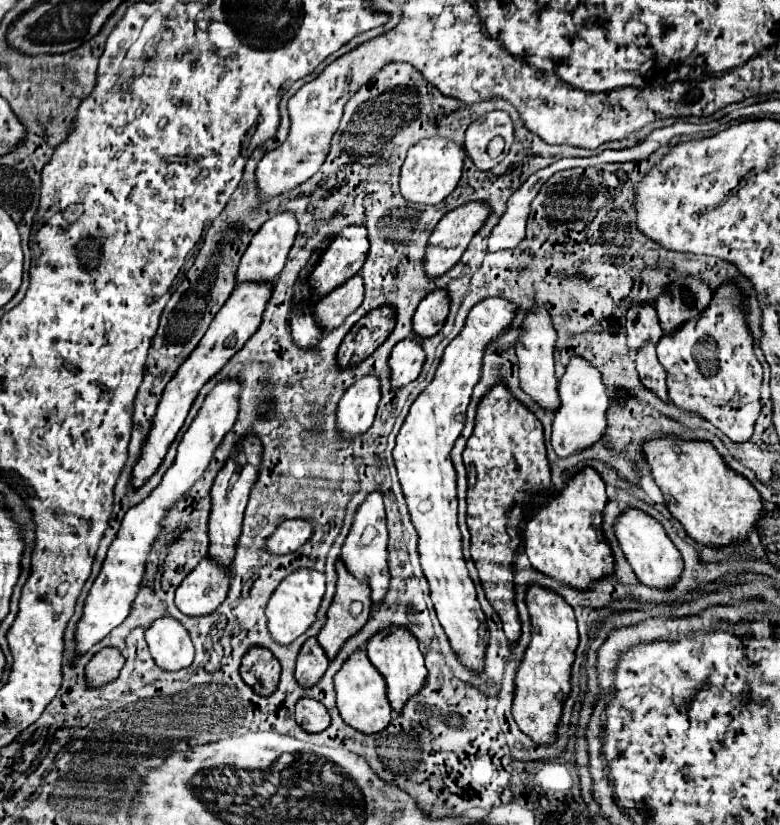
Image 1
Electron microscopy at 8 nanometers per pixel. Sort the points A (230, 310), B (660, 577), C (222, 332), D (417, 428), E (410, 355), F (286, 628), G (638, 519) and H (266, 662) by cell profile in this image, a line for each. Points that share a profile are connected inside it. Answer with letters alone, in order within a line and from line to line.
A C
B G
D
E
F
H

